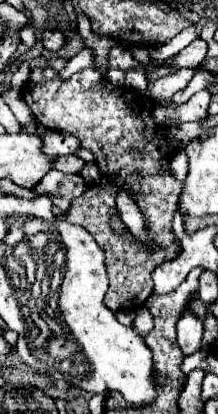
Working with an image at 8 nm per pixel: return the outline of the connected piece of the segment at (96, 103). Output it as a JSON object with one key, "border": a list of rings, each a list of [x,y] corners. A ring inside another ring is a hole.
{"border":[[[33,69],[29,83],[23,89],[23,97],[39,125],[43,125],[51,131],[65,131],[69,135],[75,135],[79,139],[79,145],[83,149],[89,149],[95,155],[95,163],[101,173],[101,183],[89,185],[81,197],[71,201],[71,207],[65,213],[65,221],[75,221],[77,225],[85,227],[93,235],[97,245],[105,251],[105,265],[107,265],[107,273],[109,273],[109,291],[105,295],[105,305],[111,311],[139,309],[147,301],[147,297],[153,293],[151,273],[155,271],[155,267],[159,267],[165,261],[173,261],[181,251],[181,247],[177,245],[177,239],[173,235],[171,223],[173,223],[173,215],[177,209],[177,199],[179,199],[183,183],[177,181],[171,173],[171,159],[175,155],[175,149],[169,145],[167,127],[157,125],[153,119],[153,101],[147,99],[143,93],[137,93],[127,87],[111,91],[111,83],[107,81],[107,77],[103,77],[95,69],[83,69],[81,73],[75,73],[67,81],[61,81],[57,77],[45,79],[41,69]],[[121,183],[129,187],[131,197],[137,201],[137,205],[145,217],[145,227],[147,227],[151,239],[155,241],[155,247],[149,247],[137,239],[129,241],[129,239],[113,233],[109,219],[119,213],[115,207],[115,197],[117,197],[117,189]]]}

